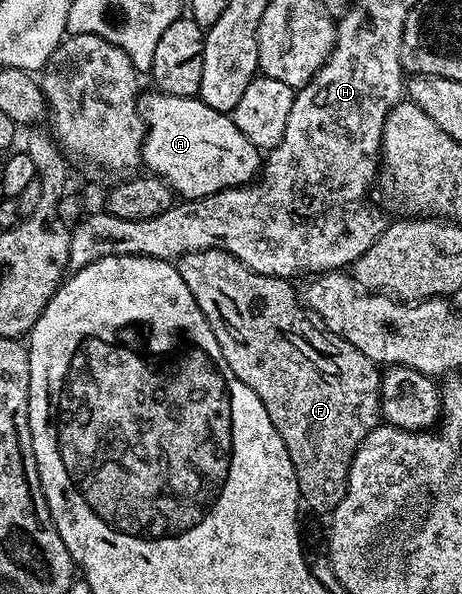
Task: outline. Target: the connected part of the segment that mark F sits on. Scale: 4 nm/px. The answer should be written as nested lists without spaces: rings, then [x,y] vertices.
[[[220,247],[198,249],[195,253],[183,253],[176,262],[176,266],[181,272],[183,283],[187,283],[191,295],[197,300],[197,306],[208,316],[210,325],[214,327],[220,326],[220,321],[225,324],[225,329],[223,327],[217,329],[217,337],[221,340],[221,350],[225,353],[225,358],[231,367],[231,371],[235,371],[237,378],[243,383],[247,383],[247,387],[251,387],[251,391],[255,391],[255,395],[259,395],[259,399],[263,403],[263,407],[267,411],[275,431],[283,439],[283,443],[287,447],[287,455],[295,467],[297,486],[301,492],[301,501],[304,504],[309,504],[317,513],[328,514],[341,502],[343,495],[347,491],[349,486],[349,468],[353,462],[353,457],[357,453],[357,449],[361,446],[361,441],[369,432],[377,428],[379,418],[382,416],[381,375],[379,374],[378,366],[371,359],[367,359],[367,355],[360,353],[351,343],[347,343],[347,339],[343,339],[338,333],[328,329],[325,325],[325,320],[318,313],[314,313],[312,309],[302,304],[299,300],[298,290],[296,293],[293,290],[292,283],[289,282],[291,280],[286,279],[284,276],[257,274],[255,270],[248,269],[240,259],[226,253]]]

